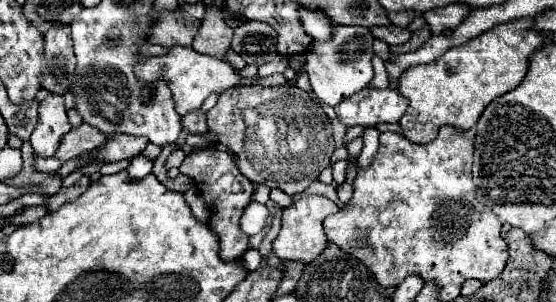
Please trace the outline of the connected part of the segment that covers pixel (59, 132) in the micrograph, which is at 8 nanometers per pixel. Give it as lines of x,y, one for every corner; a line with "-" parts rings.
48,96
38,108
38,124
30,136
30,144
38,156
50,158
58,150
62,136
70,130
62,96

